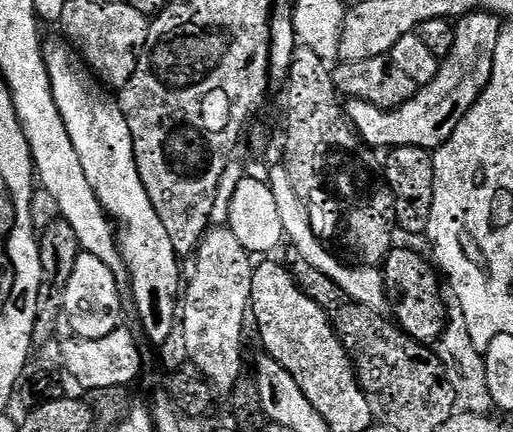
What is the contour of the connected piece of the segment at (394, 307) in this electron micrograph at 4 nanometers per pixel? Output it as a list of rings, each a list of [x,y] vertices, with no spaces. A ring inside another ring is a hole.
[[[394,247],[380,269],[393,320],[402,332],[427,347],[438,342],[446,326],[446,301],[438,286],[440,277],[435,266],[431,262],[430,265],[416,250]]]

